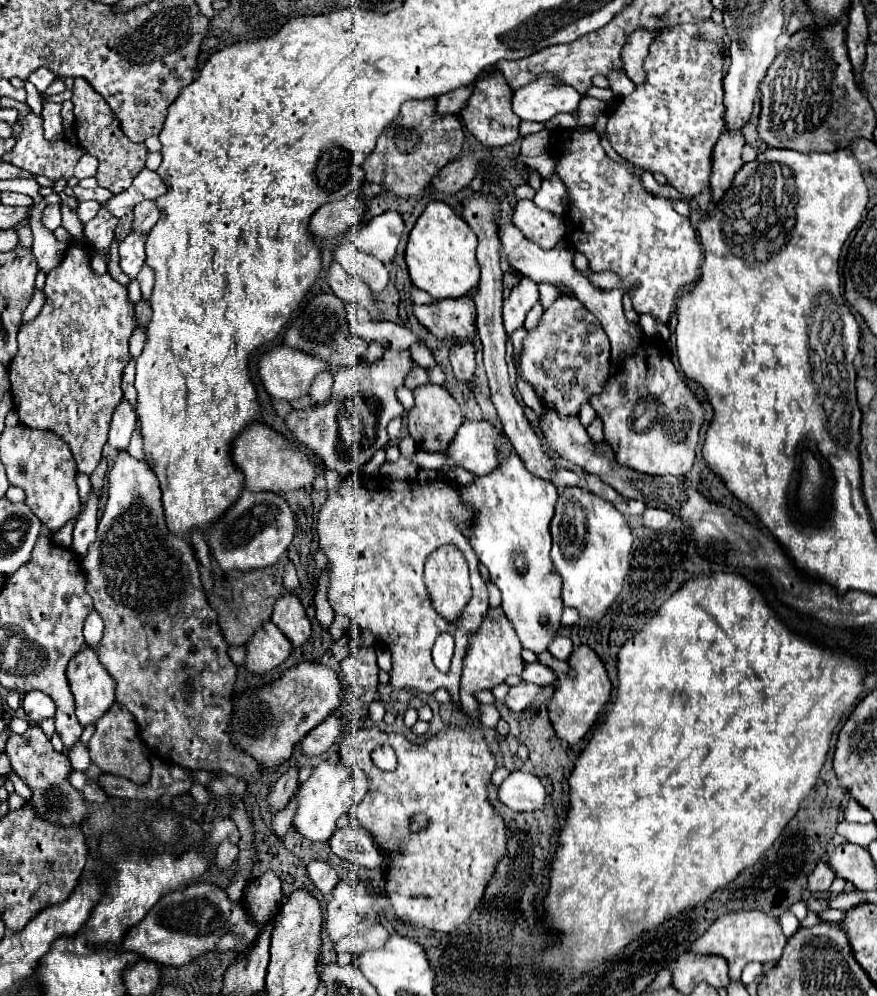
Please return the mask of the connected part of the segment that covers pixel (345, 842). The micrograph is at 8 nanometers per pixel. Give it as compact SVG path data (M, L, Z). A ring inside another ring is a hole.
M349 824L341 830L335 830L329 846L331 852L347 862L355 862L363 868L385 870L385 854L379 850L379 846L375 846L375 840L363 828Z

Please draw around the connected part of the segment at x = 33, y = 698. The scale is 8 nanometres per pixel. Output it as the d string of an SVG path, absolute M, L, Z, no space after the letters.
M27 692L23 698L23 710L31 724L39 724L41 720L55 718L55 702L43 692Z

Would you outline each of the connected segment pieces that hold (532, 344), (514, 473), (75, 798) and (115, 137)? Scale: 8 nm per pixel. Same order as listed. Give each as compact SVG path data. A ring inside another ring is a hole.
M561 296L543 312L539 324L527 332L519 368L523 380L533 386L545 406L553 408L561 418L577 416L593 394L603 392L611 376L609 338L599 320L575 296Z
M501 442L499 466L467 486L459 486L457 494L461 504L475 512L475 518L471 518L463 534L481 564L489 570L495 586L501 590L501 608L505 616L513 624L523 648L545 652L561 628L559 618L563 612L559 576L549 558L549 524L555 512L557 488L527 472L513 446Z
M39 726L27 728L25 734L11 734L7 738L5 754L9 756L11 766L15 768L15 772L19 774L19 778L25 780L25 784L37 796L37 798L31 798L29 804L37 810L37 814L41 818L47 818L49 822L59 824L59 826L81 824L81 820L87 814L87 808L85 808L83 792L75 790L67 782L67 776L71 772L71 762L69 762L69 758L63 758L63 754L59 754L59 752L53 750L51 742L47 740L47 736L43 734L43 730Z
M75 78L73 84L73 114L75 114L75 134L79 138L79 146L85 148L87 154L95 156L99 160L97 168L97 182L101 188L113 190L113 194L119 194L131 186L133 178L145 168L145 158L147 158L147 146L145 144L135 144L127 136L121 134L119 120L111 112L111 108L99 98L99 94L87 84L83 78Z

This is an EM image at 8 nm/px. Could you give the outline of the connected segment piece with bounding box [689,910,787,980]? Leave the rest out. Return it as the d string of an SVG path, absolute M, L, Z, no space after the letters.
M759 910L731 912L731 914L717 918L709 926L709 930L689 946L689 952L691 954L715 954L715 956L725 958L727 966L729 966L729 978L739 980L741 970L747 962L761 962L765 966L773 966L779 960L779 954L783 954L785 942L787 942L787 938L783 936L781 926L775 918L771 918Z

